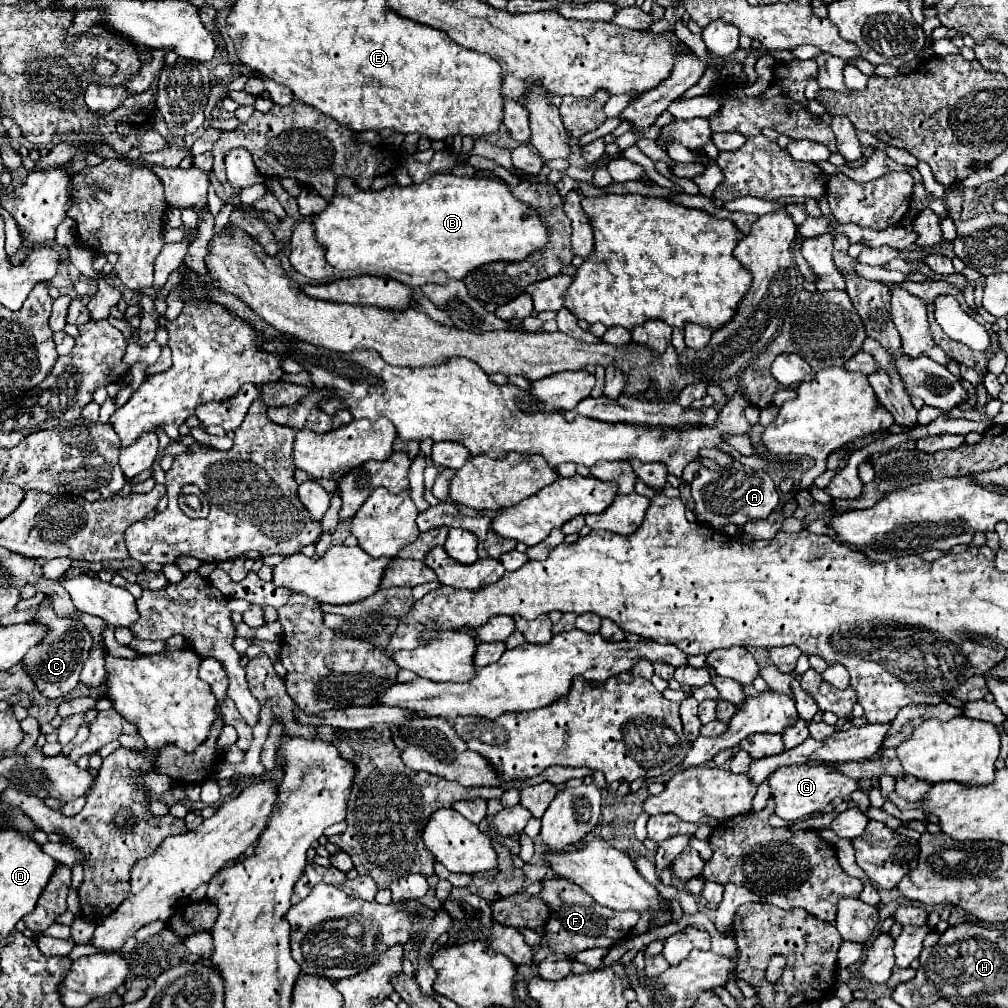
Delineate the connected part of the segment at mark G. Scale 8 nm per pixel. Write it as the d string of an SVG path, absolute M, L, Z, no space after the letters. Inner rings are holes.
M831 765L779 767L777 771L773 771L769 785L771 785L771 793L775 797L775 805L777 805L775 813L787 821L797 821L807 815L813 815L813 813L825 809L827 805L831 805L833 801L847 799L853 791L859 789L859 783L855 779L843 775L841 771L837 771Z

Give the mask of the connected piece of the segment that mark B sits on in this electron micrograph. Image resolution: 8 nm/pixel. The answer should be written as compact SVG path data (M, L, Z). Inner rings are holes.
M441 173L441 175L433 175L429 179L425 179L421 185L409 185L409 187L385 187L381 191L361 191L357 187L353 187L349 183L349 179L341 179L341 183L337 183L337 195L333 197L333 201L327 205L325 211L321 211L315 221L315 235L317 241L321 241L321 245L325 245L327 249L327 261L337 269L337 271L351 271L351 273L367 273L367 275L379 275L379 277L391 277L411 289L423 285L423 283L447 283L447 279L465 279L467 273L471 273L473 269L487 265L487 263L495 263L495 261L523 261L527 259L533 251L539 251L541 247L545 247L549 243L549 229L547 225L541 221L539 213L529 207L527 203L523 203L521 199L517 199L511 191L509 185L503 183L499 177L491 179L491 177L477 177L477 175L453 175L453 173Z

